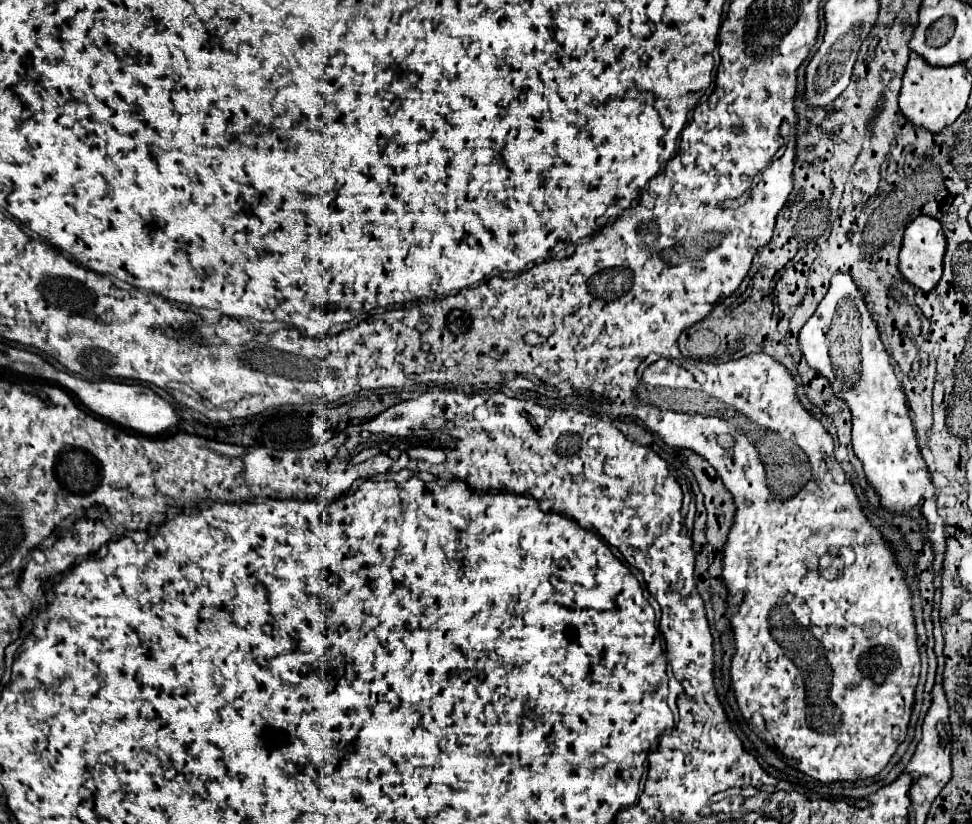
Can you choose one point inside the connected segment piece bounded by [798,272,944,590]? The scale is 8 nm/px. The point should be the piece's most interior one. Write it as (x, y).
(883, 437)

